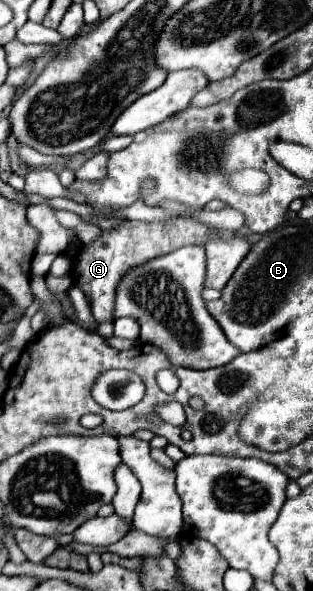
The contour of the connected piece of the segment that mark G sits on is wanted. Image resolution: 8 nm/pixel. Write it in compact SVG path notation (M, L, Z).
M175 218L167 222L131 222L129 220L111 232L103 232L101 238L95 240L91 246L83 246L73 264L73 278L83 288L83 292L91 298L91 312L95 320L99 324L105 320L109 322L113 320L111 312L113 312L115 288L127 270L131 270L133 266L141 262L147 262L149 258L157 258L181 246L189 246L189 244L203 246L207 242L207 234L209 234L209 228L191 218Z

